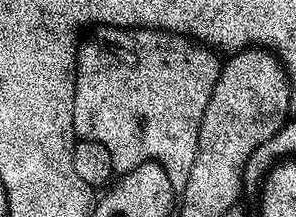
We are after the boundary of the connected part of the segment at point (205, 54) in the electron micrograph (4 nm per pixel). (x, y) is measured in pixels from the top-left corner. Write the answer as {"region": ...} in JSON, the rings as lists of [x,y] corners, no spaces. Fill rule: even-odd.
{"region":[[[98,26],[90,34],[93,35],[77,47],[77,65],[73,71],[74,135],[103,144],[111,152],[114,171],[124,172],[145,162],[158,162],[167,172],[174,191],[184,190],[187,176],[191,176],[191,164],[195,164],[203,112],[207,112],[215,80],[221,75],[222,59],[208,46],[165,30]]]}

